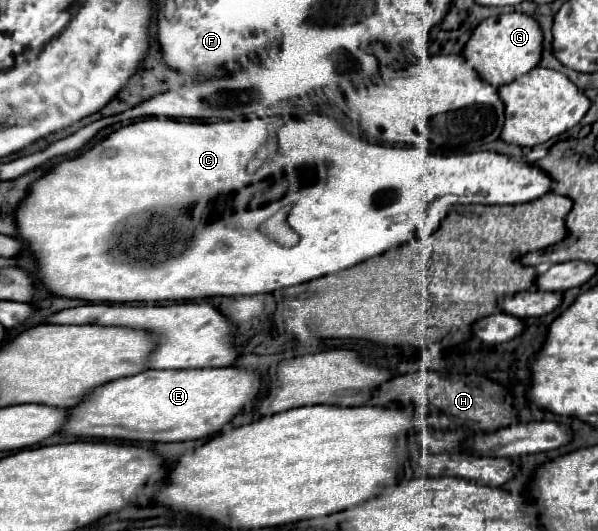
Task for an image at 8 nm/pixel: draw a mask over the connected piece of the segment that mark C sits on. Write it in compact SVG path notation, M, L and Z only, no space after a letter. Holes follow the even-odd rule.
M303 115L303 117L263 117L263 119L239 119L239 121L219 121L219 123L187 123L187 121L173 121L173 119L145 119L145 121L137 121L131 123L127 127L117 129L115 133L111 133L107 139L103 139L101 143L97 143L95 147L91 147L89 151L85 151L83 155L75 157L75 159L67 159L63 163L59 163L57 167L53 167L47 175L43 175L37 183L33 183L29 195L21 201L19 209L17 209L17 227L19 227L19 235L21 239L25 239L37 259L39 265L39 279L41 283L55 295L61 297L71 297L71 299L85 299L85 301L109 301L109 303L159 303L159 301L187 301L187 299L203 299L203 297L213 297L213 295L257 295L257 293L273 293L275 289L285 289L291 285L299 285L329 273L337 273L343 269L349 269L361 261L373 259L381 253L387 253L389 249L401 247L403 243L411 241L411 237L417 237L421 227L429 221L429 205L433 201L439 203L441 213L447 215L447 209L451 205L469 205L469 203L529 203L535 201L539 197L543 197L545 193L551 193L555 187L555 181L543 173L543 169L539 169L531 159L523 157L509 157L509 155L501 155L495 151L477 151L477 153L465 153L465 155L431 155L431 153L421 153L413 147L405 147L405 149L397 149L397 147L383 147L383 145L373 145L367 143L365 139L353 135L351 131L347 131L339 121L327 117L327 115ZM265 147L275 147L273 153L265 155L265 159L261 161L261 165L249 173L249 163L259 155L261 149ZM303 165L313 165L317 169L317 183L315 185L305 185L305 189L297 189L295 193L283 193L281 197L275 197L271 201L263 201L259 207L253 209L245 209L245 211L227 211L223 209L225 199L233 197L239 189L249 187L253 183L261 183L263 177L275 177L281 175L287 169L297 169ZM207 201L207 203L215 203L215 207L219 209L219 215L213 219L201 219L201 223L195 225L195 231L191 235L191 239L187 241L185 249L175 255L165 259L163 263L153 263L153 265L131 265L129 261L123 261L121 255L123 251L119 249L119 233L125 225L127 219L131 219L131 215L141 215L141 213L149 213L149 215L159 215L165 207L171 207L179 213L191 215L195 205ZM287 207L287 225L299 235L299 243L295 247L279 247L277 243L269 243L269 239L263 237L263 233L259 233L259 225L275 215L277 211Z

